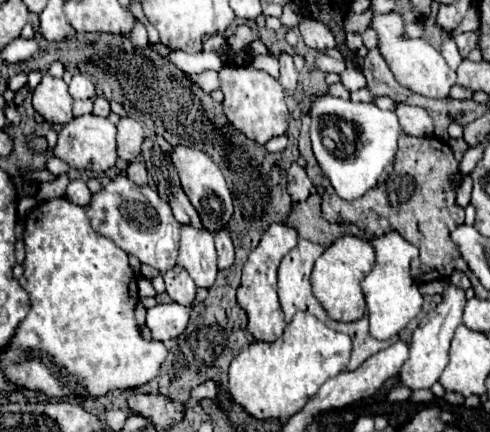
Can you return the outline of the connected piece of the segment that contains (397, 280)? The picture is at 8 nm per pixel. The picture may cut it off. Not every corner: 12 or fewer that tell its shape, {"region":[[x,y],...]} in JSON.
{"region":[[398,232],[372,240],[362,280],[370,336],[398,336],[424,296],[410,276],[418,248]]}

